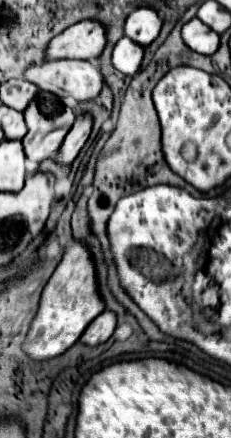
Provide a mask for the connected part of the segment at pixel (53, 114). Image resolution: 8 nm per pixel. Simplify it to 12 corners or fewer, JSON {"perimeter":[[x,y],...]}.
{"perimeter":[[38,91],[24,109],[26,157],[52,159],[74,125],[62,99]]}

